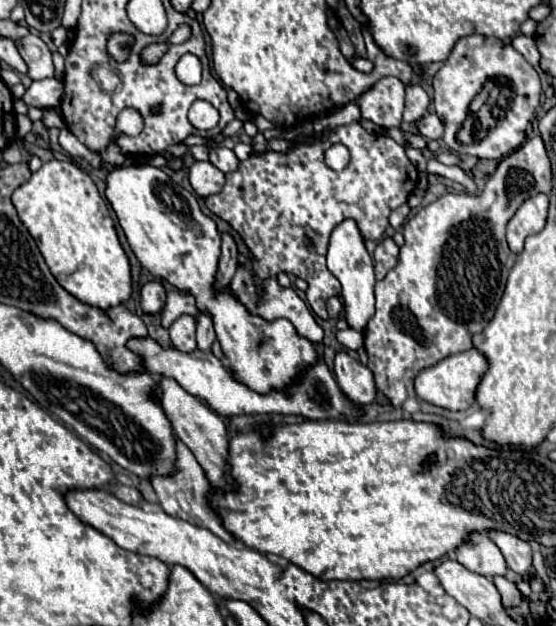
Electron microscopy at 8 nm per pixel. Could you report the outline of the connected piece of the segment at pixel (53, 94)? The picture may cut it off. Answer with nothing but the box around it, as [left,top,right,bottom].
[22,78,64,108]

